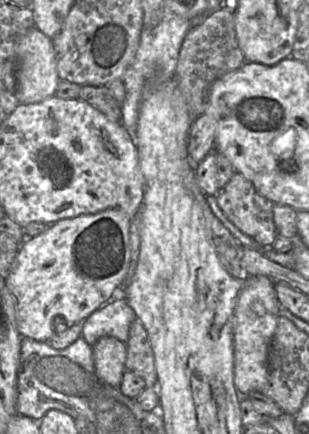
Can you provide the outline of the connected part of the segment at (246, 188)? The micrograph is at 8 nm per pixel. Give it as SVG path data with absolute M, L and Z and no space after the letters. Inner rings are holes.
M234 172L230 181L217 193L216 200L229 221L242 233L252 238L262 248L272 246L278 236L273 215L274 203L260 195L241 173Z

